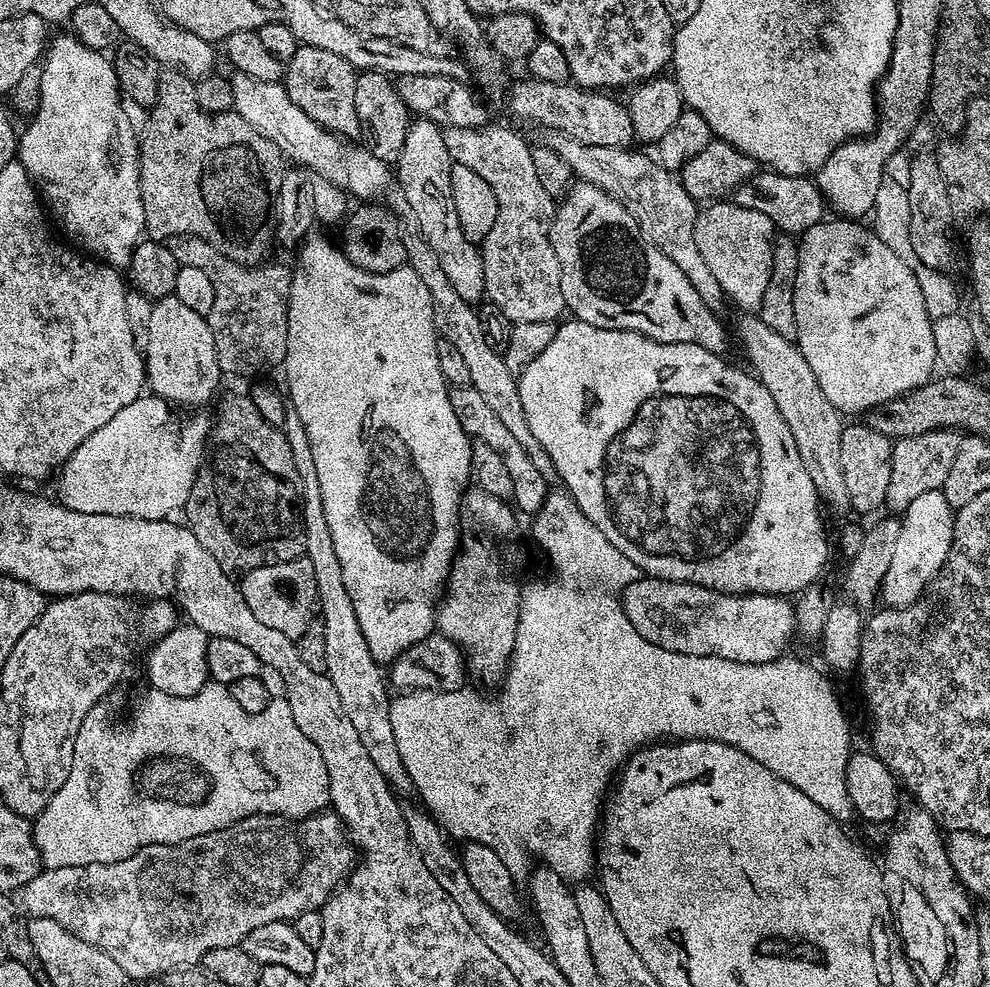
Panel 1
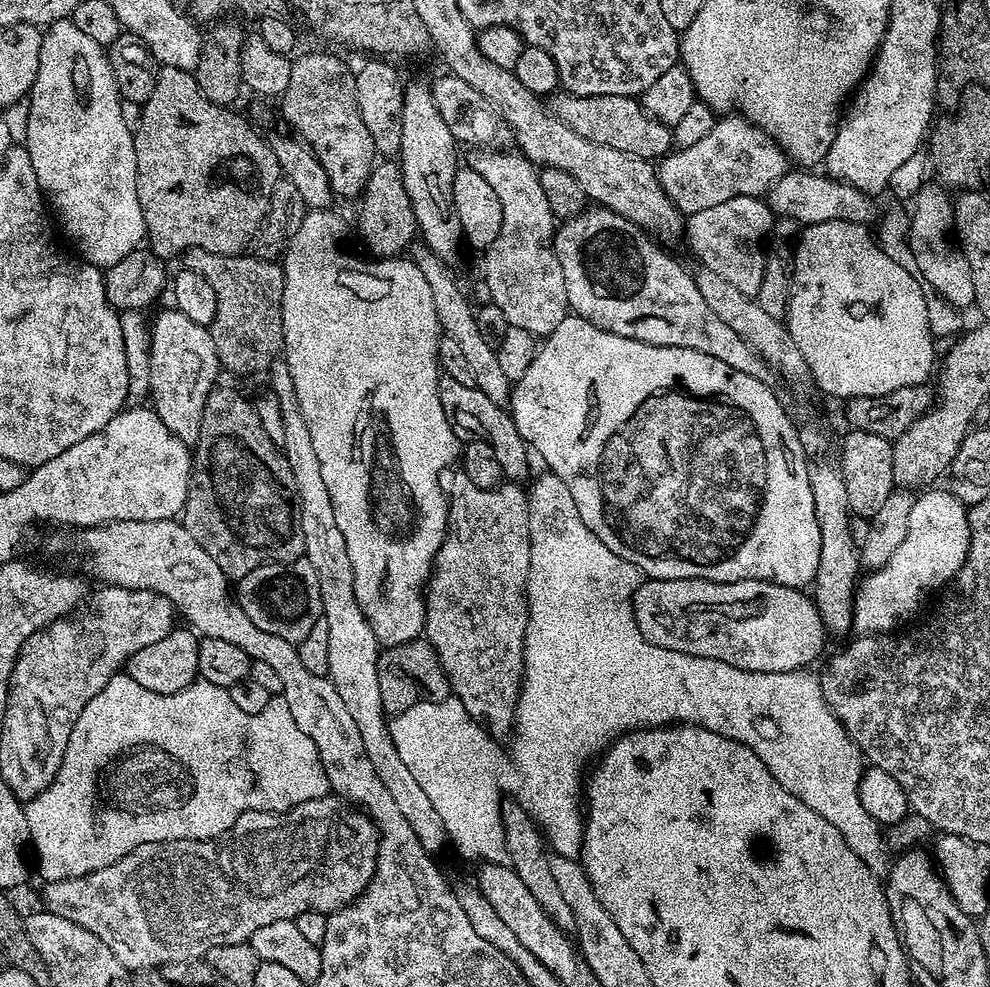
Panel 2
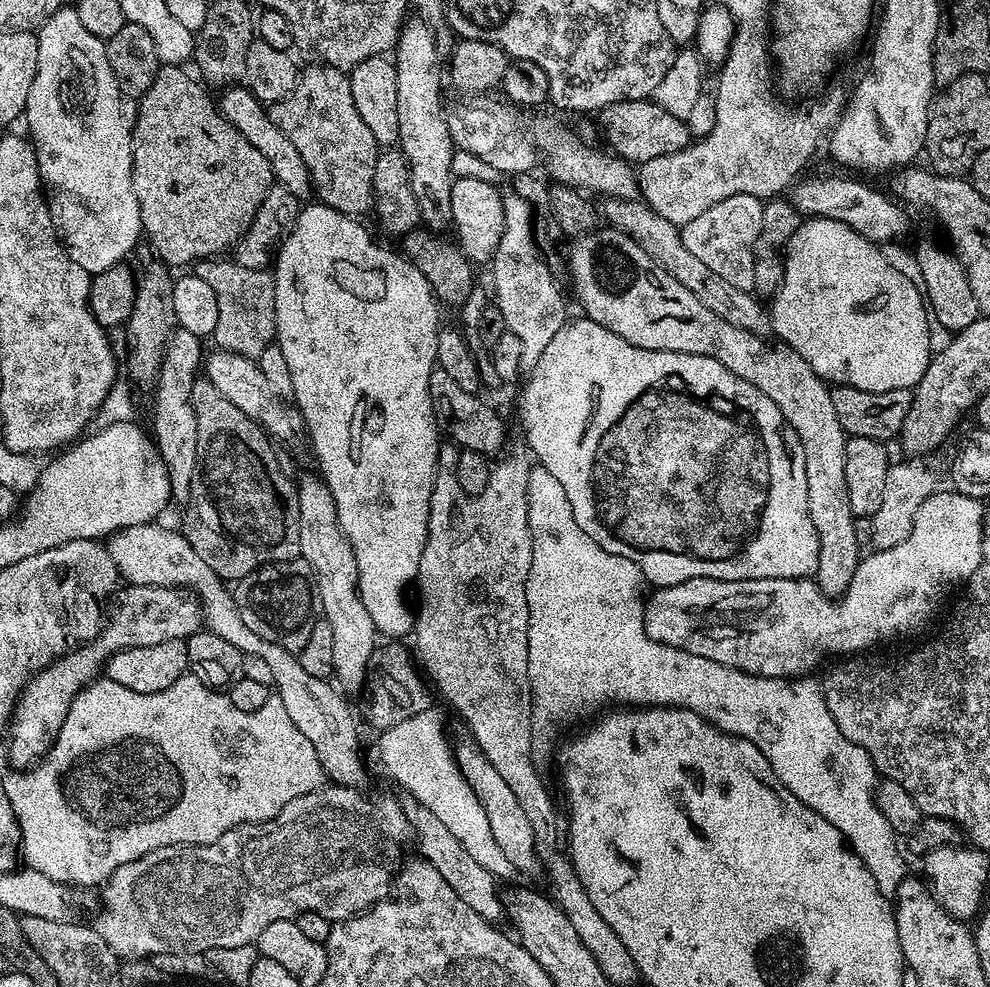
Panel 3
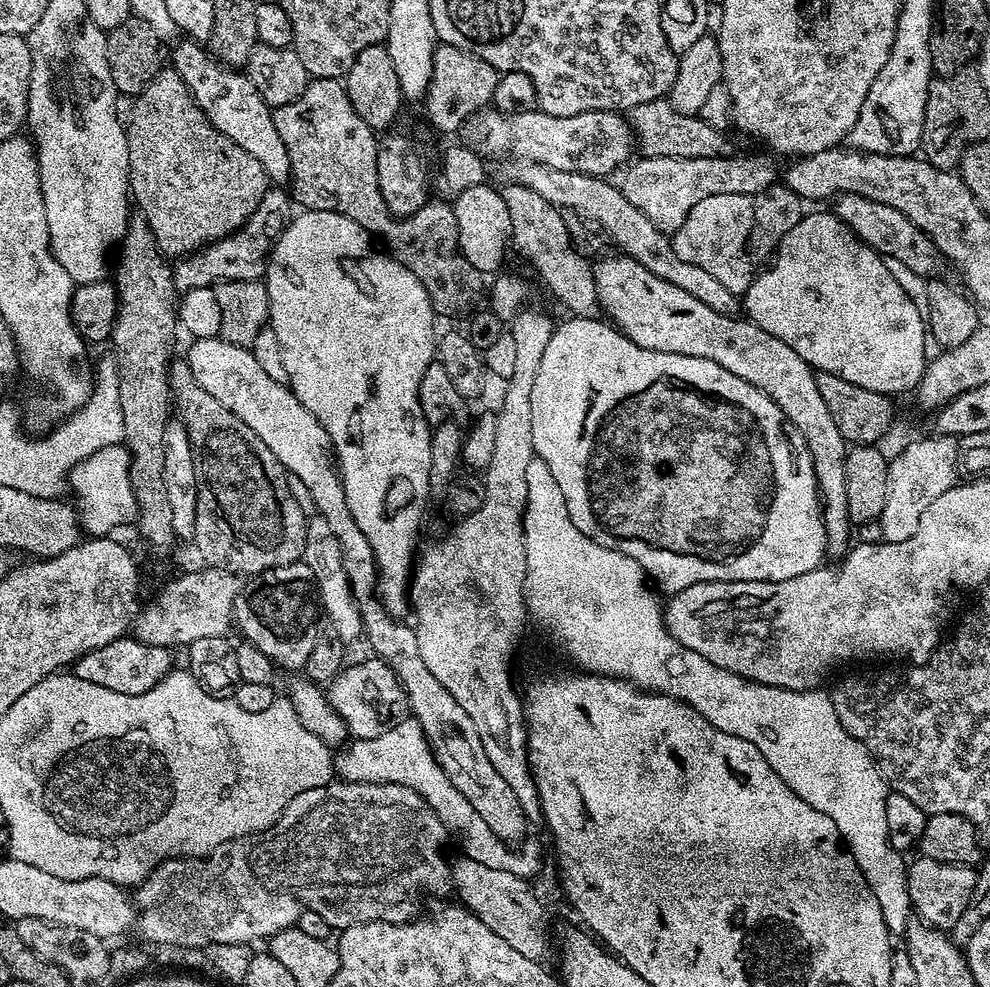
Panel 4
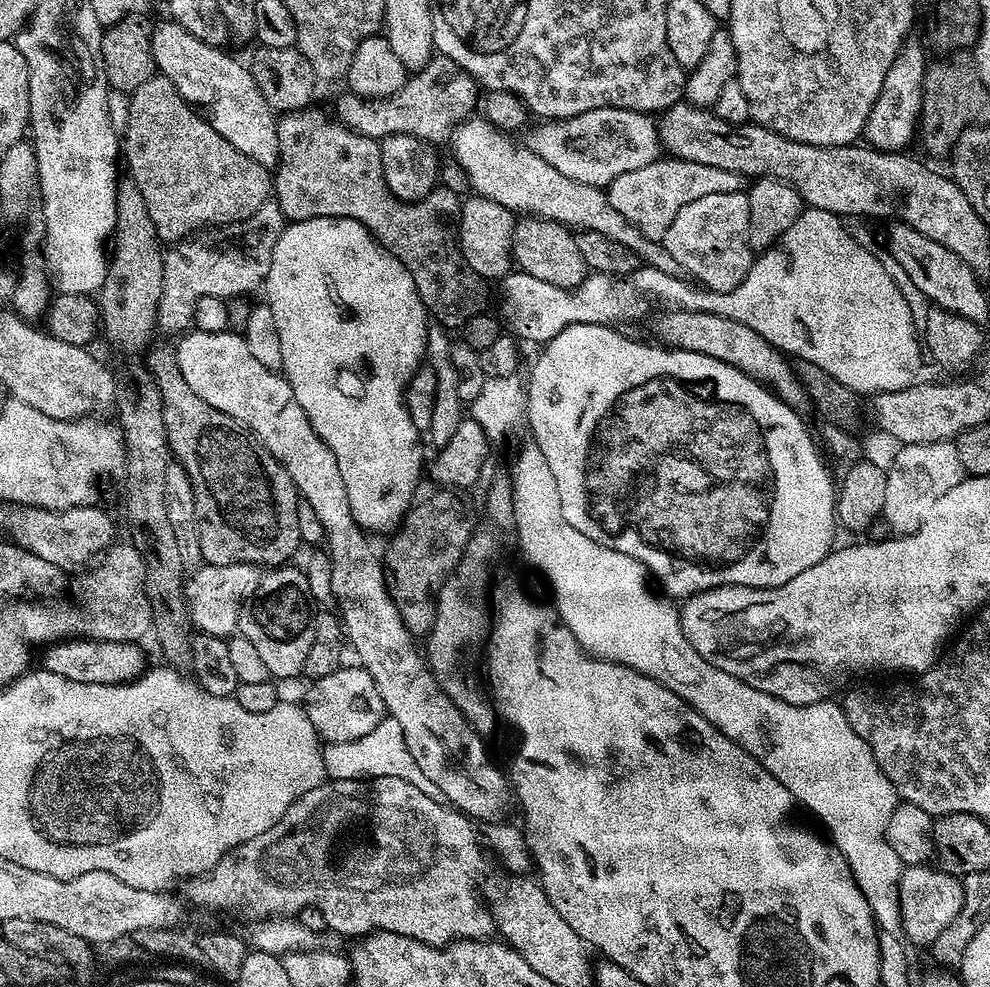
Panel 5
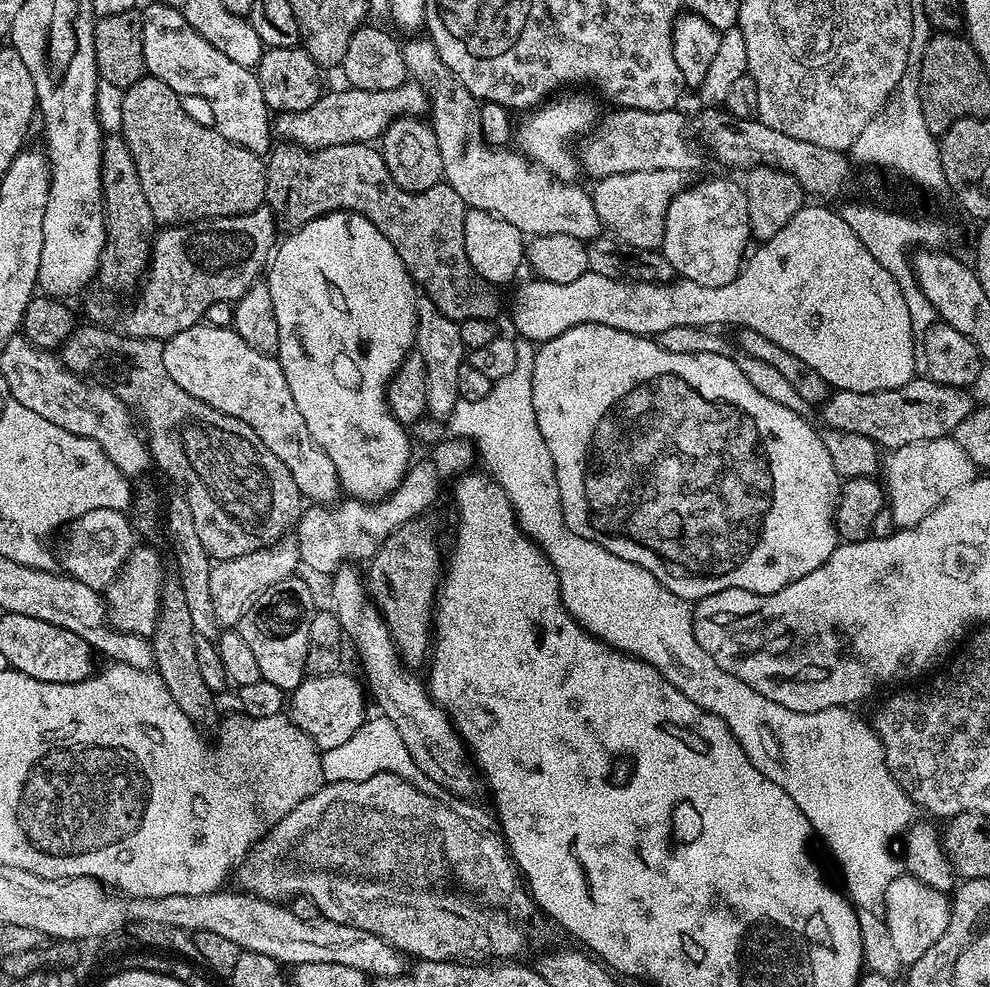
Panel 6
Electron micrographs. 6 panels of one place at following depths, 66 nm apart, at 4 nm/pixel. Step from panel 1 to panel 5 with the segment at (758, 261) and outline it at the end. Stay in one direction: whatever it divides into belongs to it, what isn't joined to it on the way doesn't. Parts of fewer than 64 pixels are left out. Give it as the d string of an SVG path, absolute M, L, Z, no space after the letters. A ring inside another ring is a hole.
M744 192L706 194L706 198L694 198L694 202L678 210L662 243L670 258L689 277L711 292L729 292L746 278L754 259L748 244L749 230L750 202Z

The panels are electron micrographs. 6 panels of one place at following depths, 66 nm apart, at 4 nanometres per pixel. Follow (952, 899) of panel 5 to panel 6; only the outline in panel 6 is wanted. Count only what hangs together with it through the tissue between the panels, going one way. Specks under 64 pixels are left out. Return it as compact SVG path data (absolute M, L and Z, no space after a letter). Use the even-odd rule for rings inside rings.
M897 874L890 886L886 886L882 915L886 922L886 930L890 930L890 939L894 942L901 965L907 966L918 962L934 942L946 930L946 922L950 922L952 906L949 897L931 888L917 876L911 874Z

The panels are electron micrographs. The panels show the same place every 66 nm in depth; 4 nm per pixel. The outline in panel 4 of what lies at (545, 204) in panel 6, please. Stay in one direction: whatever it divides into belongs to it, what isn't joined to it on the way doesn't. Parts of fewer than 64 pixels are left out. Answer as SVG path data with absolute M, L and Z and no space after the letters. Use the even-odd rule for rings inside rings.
M525 163L521 168L524 169L518 176L519 183L561 209L575 210L593 225L601 224L612 235L613 242L624 251L621 253L646 266L650 274L666 282L674 282L674 286L686 290L686 294L694 294L698 302L706 302L706 306L710 306L710 310L718 314L736 316L741 311L741 301L733 292L726 290L726 286L722 286L718 278L711 276L707 270L702 270L702 266L694 266L694 262L684 262L682 258L678 258L669 233L660 232L658 226L654 226L654 222L650 222L650 218L646 218L646 214L638 210L638 206L630 206L630 202L615 183L608 184L612 182L595 176L583 176L580 172L554 170L545 164Z

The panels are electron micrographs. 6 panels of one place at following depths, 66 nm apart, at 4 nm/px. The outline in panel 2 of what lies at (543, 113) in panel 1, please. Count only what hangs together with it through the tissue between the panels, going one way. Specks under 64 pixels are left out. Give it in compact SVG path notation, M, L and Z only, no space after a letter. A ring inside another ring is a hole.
M561 91L551 97L550 111L556 119L570 126L574 134L582 134L582 138L598 146L622 150L626 154L637 156L639 160L659 161L674 148L671 127L649 116L643 103L634 96L572 96L569 92Z

